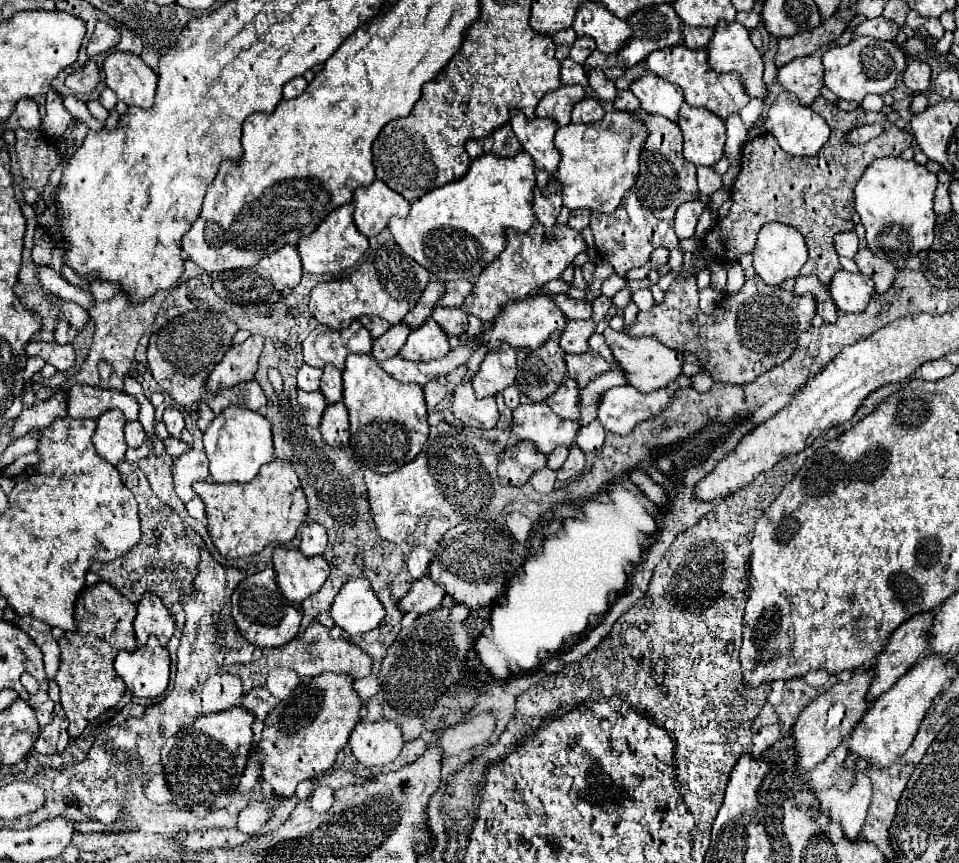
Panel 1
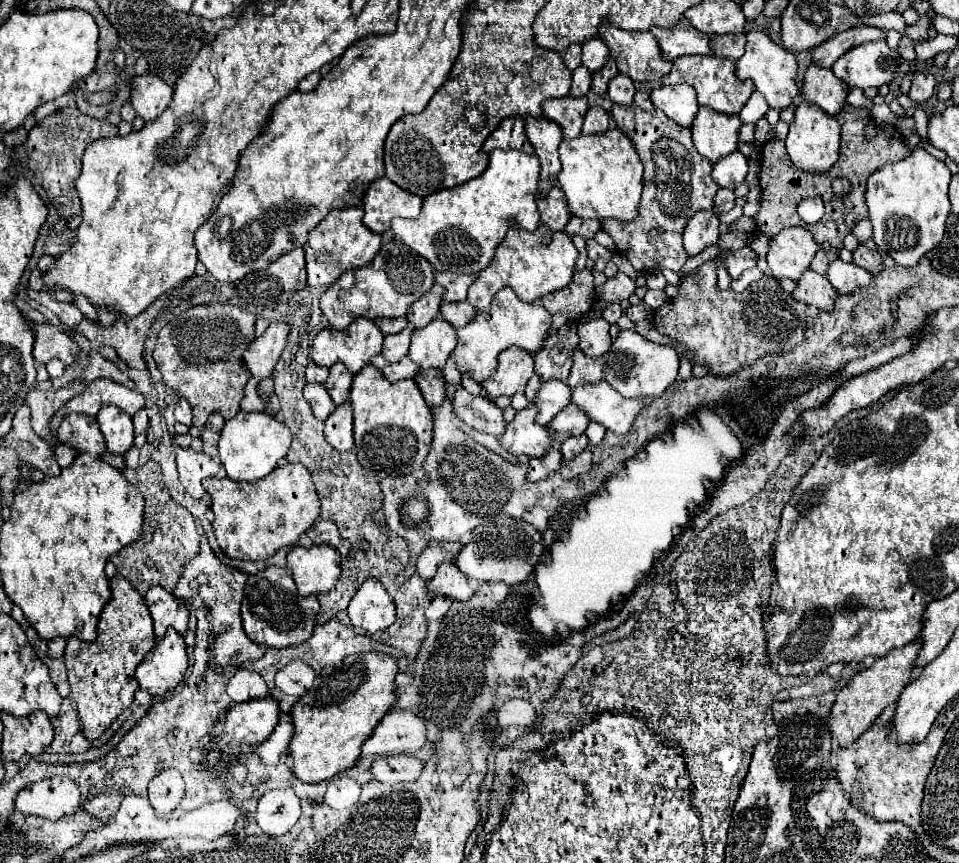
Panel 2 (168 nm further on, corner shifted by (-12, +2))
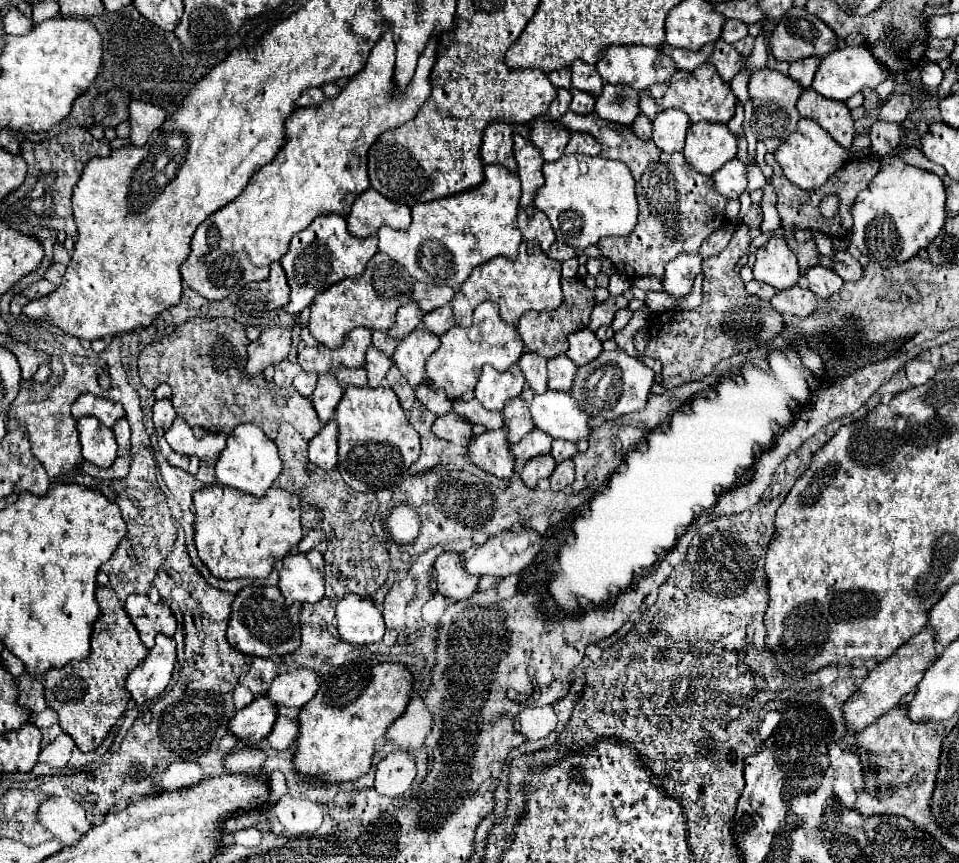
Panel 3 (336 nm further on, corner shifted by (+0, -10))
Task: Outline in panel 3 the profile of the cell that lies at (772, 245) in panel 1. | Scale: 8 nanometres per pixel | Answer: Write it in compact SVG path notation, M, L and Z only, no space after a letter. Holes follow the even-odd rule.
M771 237L755 253L753 277L757 281L773 285L777 291L797 285L799 281L799 263L795 253L787 247L781 237Z

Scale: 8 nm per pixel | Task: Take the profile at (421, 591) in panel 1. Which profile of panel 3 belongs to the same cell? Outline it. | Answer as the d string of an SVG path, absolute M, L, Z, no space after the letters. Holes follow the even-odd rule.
M447 551L435 561L435 587L441 595L453 597L457 601L469 599L479 585L479 575L467 575L463 571L463 555L455 551Z

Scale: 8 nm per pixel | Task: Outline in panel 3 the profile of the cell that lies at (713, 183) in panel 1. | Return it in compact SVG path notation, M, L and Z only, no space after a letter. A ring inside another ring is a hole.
M731 159L731 163L725 163L715 175L713 175L713 181L715 181L715 189L727 197L727 199L733 199L733 197L739 197L745 189L747 189L747 177L745 177L745 169L747 169L747 163L743 163L741 159Z

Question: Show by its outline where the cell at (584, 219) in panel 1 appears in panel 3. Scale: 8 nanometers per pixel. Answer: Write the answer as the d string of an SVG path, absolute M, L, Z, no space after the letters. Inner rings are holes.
M555 241L555 243L551 245L551 249L549 249L549 253L547 253L547 255L549 255L551 259L555 259L555 261L563 263L563 261L567 261L567 259L575 257L575 249L573 249L573 247L567 247L565 243Z

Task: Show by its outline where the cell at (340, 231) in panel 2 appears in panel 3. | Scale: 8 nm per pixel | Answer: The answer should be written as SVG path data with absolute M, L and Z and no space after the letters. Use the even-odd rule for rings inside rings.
M321 215L307 227L307 231L301 231L291 239L291 247L287 255L283 255L283 269L291 287L291 301L287 307L283 307L285 313L297 315L305 307L311 305L313 297L327 287L331 287L337 281L343 281L347 277L361 275L367 267L367 261L377 253L377 235L359 239L353 237L347 231L347 223L341 215Z

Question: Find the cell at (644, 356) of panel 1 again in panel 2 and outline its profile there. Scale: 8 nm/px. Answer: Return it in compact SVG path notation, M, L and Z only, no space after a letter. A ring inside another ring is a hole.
M621 331L609 349L605 381L613 385L623 397L659 397L671 383L675 383L679 373L679 355L669 345L651 343L637 331Z

